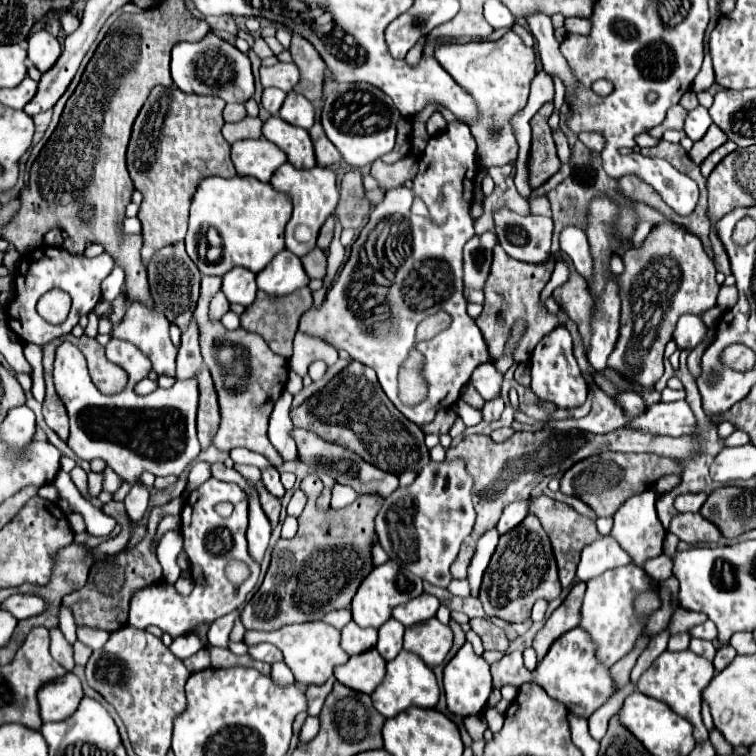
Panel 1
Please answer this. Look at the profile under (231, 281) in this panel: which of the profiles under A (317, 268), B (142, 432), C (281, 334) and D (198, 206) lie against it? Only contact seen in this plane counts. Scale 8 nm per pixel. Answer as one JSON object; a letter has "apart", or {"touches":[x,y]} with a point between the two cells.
{"A":"apart","B":"apart","C":{"touches":[253,300]},"D":{"touches":[239,266]}}

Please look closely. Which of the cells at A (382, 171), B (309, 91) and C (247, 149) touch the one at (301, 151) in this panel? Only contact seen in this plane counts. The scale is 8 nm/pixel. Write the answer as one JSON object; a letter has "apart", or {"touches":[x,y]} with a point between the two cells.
{"A":"apart","B":"apart","C":{"touches":[276,146]}}

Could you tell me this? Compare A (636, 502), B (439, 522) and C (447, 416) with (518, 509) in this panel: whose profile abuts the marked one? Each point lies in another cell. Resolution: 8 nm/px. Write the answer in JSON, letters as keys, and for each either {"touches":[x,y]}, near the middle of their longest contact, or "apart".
{"A":"apart","B":"apart","C":"apart"}

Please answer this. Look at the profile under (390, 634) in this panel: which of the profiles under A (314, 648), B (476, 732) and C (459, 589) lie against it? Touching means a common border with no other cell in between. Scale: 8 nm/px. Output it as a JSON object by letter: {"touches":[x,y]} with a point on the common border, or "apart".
{"A":"apart","B":"apart","C":"apart"}

